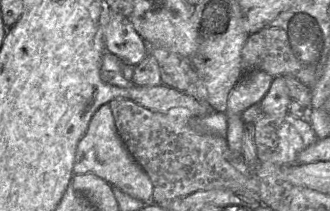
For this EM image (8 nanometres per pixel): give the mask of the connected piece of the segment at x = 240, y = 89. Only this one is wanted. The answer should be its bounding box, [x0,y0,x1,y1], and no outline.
[225,70,273,157]

